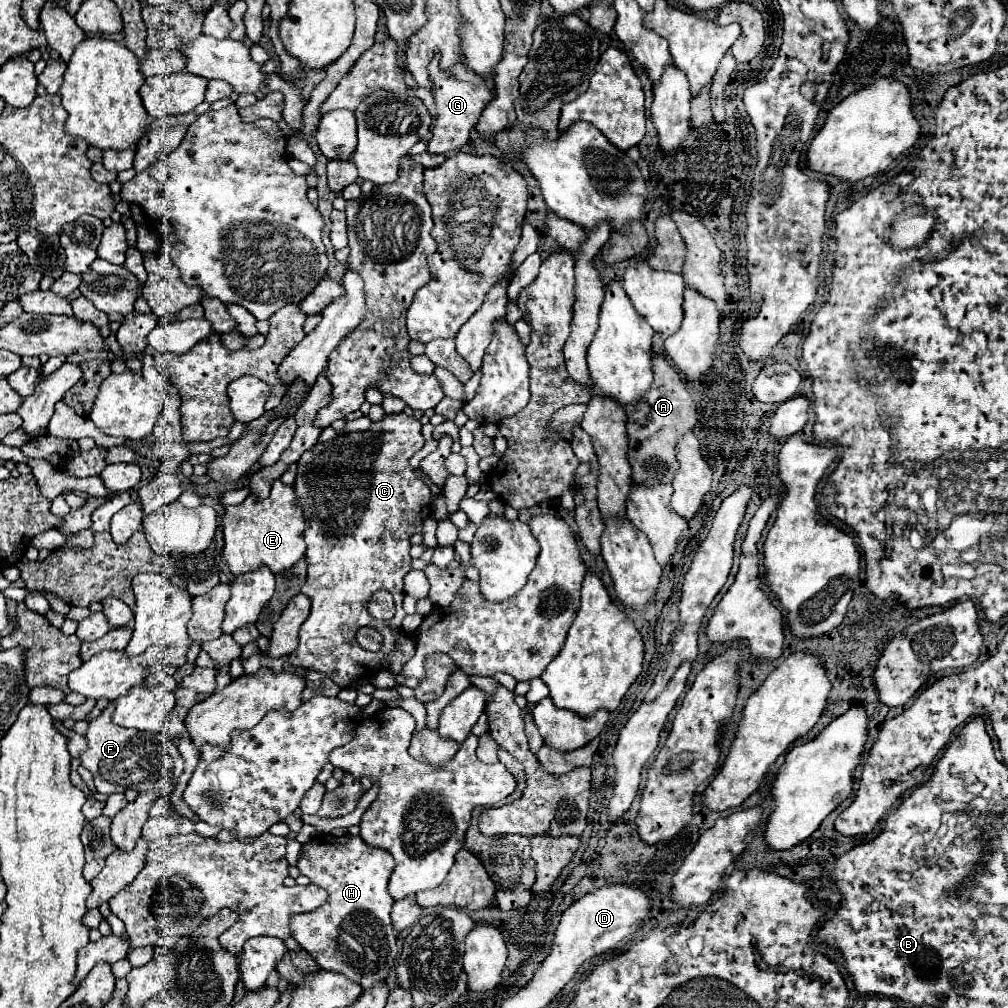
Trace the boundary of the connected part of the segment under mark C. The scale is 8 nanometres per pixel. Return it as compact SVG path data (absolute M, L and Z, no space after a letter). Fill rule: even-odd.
M401 412L401 414L387 414L383 420L371 422L371 428L365 430L365 432L351 432L351 434L337 436L337 438L333 438L333 440L329 440L329 442L315 444L315 446L309 448L309 450L301 456L301 460L299 460L297 478L295 478L295 492L297 492L297 498L299 498L299 506L301 506L301 510L303 510L303 516L305 516L307 524L313 522L313 520L321 520L321 526L315 526L315 524L313 524L313 526L307 526L307 530L305 530L305 542L307 542L305 558L307 558L307 564L309 564L309 566L307 566L307 580L305 580L305 584L301 586L301 592L311 598L311 614L309 614L309 618L303 622L303 626L301 626L301 630L299 630L299 646L297 646L297 650L289 656L289 662L291 662L293 666L297 666L297 668L323 672L323 674L327 674L327 676L329 676L337 686L341 686L341 688L347 688L355 678L365 676L365 672L369 672L369 670L375 670L375 668L377 668L377 670L387 670L387 668L389 668L389 662L387 662L385 656L395 648L397 636L393 636L393 630L401 630L401 622L403 622L403 618L405 618L405 610L401 608L401 602L403 602L403 596L405 596L405 594L403 594L403 576L411 570L411 566L409 566L409 564L411 564L409 538L411 538L415 532L419 532L419 530L423 528L423 520L429 516L429 510L431 510L431 506L429 506L431 492L429 492L429 488L425 486L425 482L417 478L415 470L409 466L409 458L411 458L417 450L421 450L423 444L425 444L425 438L423 438L423 434L421 434L421 422L419 422L417 418L407 416L405 412ZM377 590L387 590L387 592L391 592L393 598L395 598L395 608L397 608L397 612L395 612L395 616L393 616L393 630L391 630L391 622L375 620L375 618L367 612L367 600L369 600L369 598L373 596L373 592L377 592ZM363 626L373 626L373 628L383 636L383 646L381 646L379 652L363 650L363 648L357 644L355 634L357 634L357 630L363 628Z

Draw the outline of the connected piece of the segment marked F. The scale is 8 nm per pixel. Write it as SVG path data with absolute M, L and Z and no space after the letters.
M109 704L109 708L101 712L101 716L93 718L89 722L87 732L83 734L87 740L87 750L81 752L79 760L81 766L93 774L95 790L101 794L125 792L127 788L133 788L137 792L153 790L161 798L169 798L169 794L177 784L177 778L183 774L183 758L175 742L165 740L153 732L119 728L111 722L111 714L113 704Z

